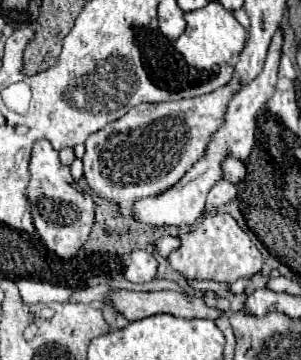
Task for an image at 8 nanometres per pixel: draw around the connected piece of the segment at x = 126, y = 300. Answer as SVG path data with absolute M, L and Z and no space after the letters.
M112 291L110 303L128 321L138 321L158 313L168 313L182 319L212 319L212 321L222 315L220 309L208 307L202 297L176 291L156 291L156 293Z

